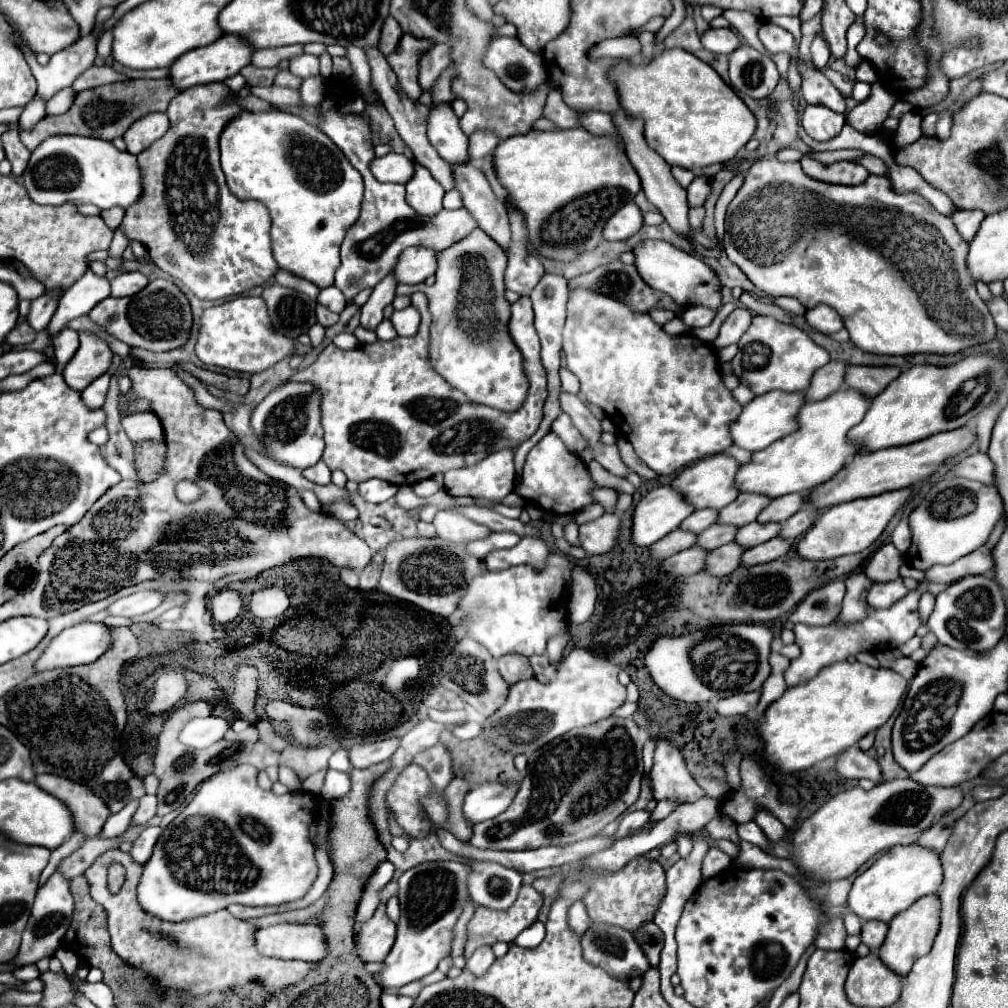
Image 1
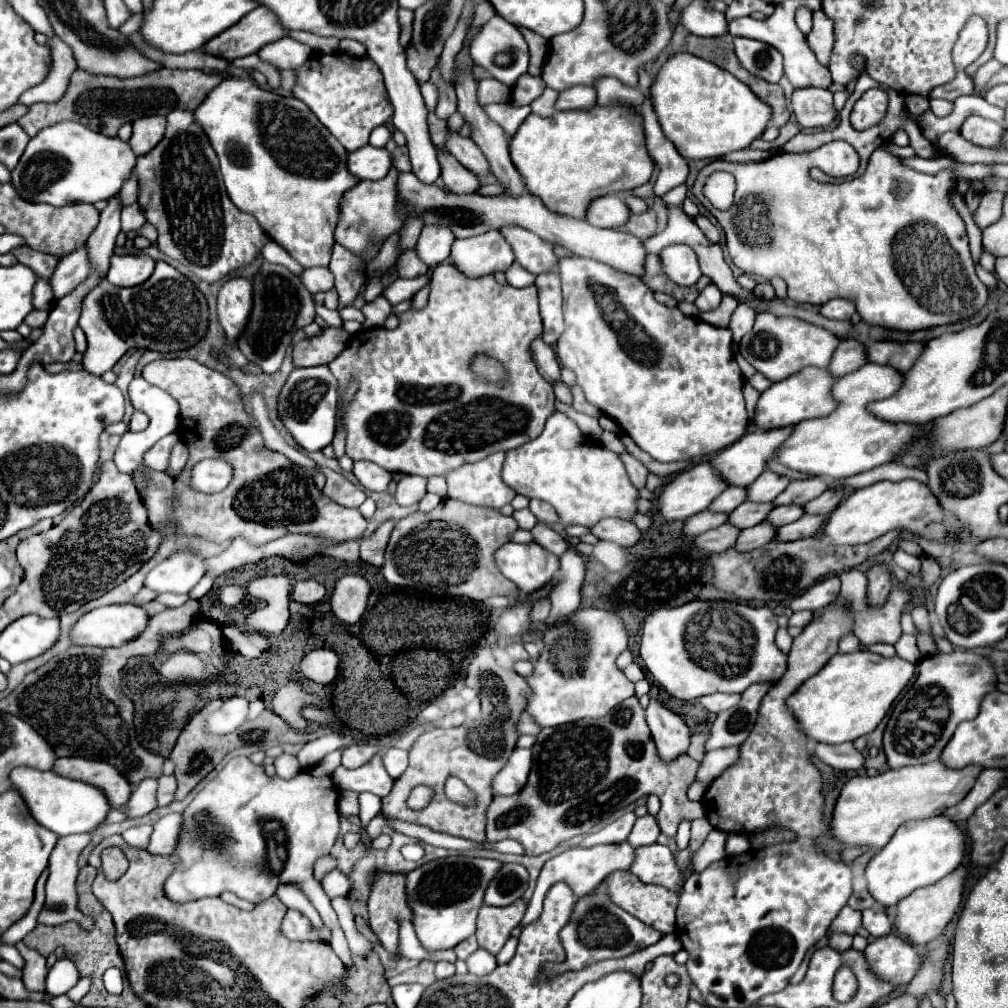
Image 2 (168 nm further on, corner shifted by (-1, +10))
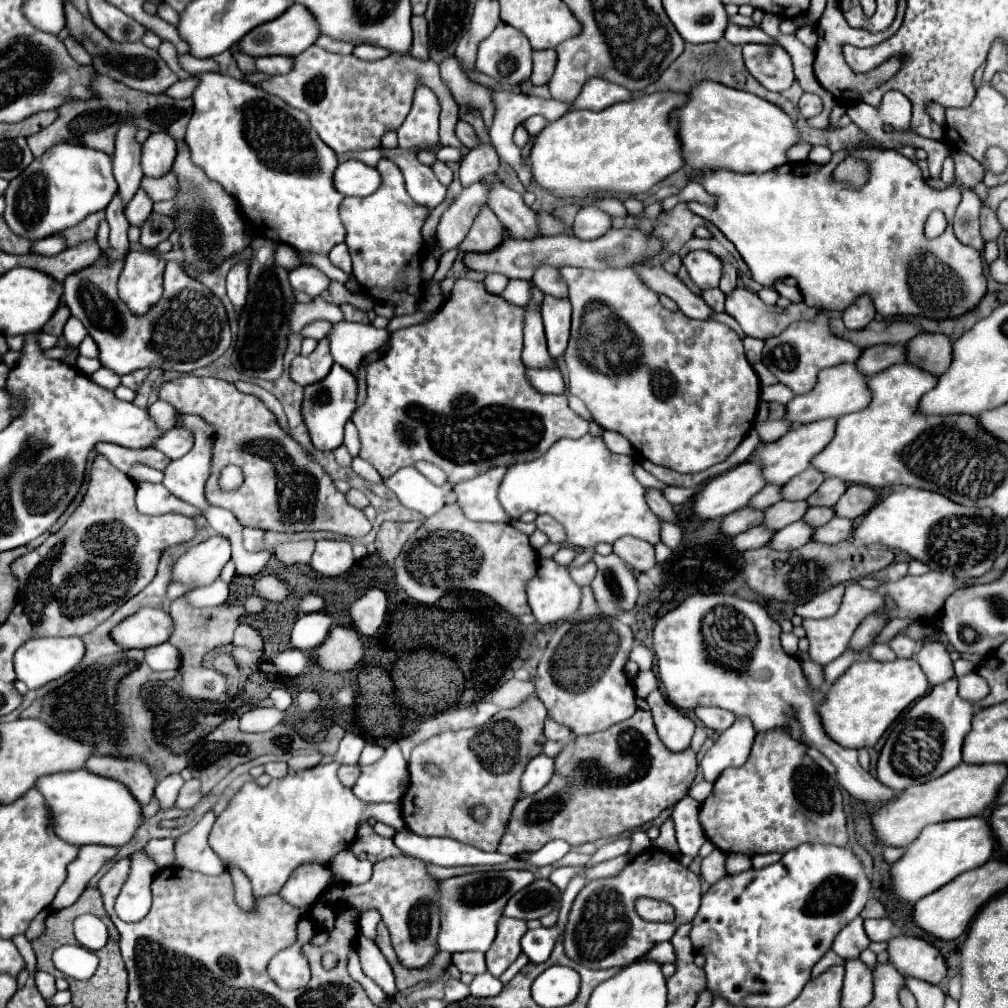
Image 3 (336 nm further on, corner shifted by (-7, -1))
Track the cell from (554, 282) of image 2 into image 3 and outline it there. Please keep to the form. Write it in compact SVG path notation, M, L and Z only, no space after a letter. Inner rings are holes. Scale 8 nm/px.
M544 295L542 301L542 319L548 339L548 351L552 357L560 357L566 351L570 337L570 301Z

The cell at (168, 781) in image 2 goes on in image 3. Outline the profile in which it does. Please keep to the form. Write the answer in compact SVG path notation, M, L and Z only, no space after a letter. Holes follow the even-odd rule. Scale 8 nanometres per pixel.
M190 779L190 781L186 781L182 785L180 795L176 799L176 807L178 809L192 809L200 799L202 799L202 795L200 795L200 781Z

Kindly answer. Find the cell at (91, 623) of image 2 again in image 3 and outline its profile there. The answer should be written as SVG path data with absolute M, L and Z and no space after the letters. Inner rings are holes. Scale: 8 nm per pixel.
M140 609L138 613L120 621L110 631L110 639L122 649L146 649L168 641L170 633L172 621L168 613L160 609Z

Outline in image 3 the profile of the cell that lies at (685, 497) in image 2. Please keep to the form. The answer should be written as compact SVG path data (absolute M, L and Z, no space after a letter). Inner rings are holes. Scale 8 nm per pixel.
M752 461L740 463L738 467L704 483L692 499L692 511L696 517L720 519L746 507L746 503L764 485L760 469L752 465Z

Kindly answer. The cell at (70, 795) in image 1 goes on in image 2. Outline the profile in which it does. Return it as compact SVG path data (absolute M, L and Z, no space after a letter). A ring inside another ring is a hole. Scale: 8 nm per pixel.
M76 756L58 758L54 764L54 770L62 776L70 776L70 778L86 780L94 786L102 786L102 790L106 790L106 796L110 798L112 808L126 806L134 790L130 780L108 762L86 760L86 758L76 758Z

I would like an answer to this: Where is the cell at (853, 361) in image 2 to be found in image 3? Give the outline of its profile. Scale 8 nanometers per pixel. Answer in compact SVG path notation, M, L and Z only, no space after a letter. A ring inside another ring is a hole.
M874 345L862 351L862 355L856 361L856 369L870 377L874 373L880 373L888 369L890 365L904 361L904 347L902 345Z

